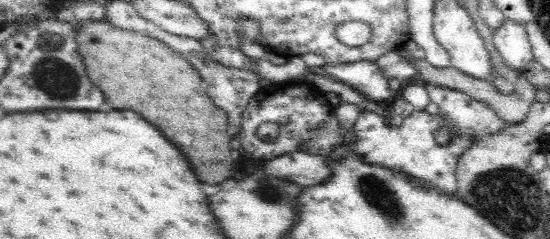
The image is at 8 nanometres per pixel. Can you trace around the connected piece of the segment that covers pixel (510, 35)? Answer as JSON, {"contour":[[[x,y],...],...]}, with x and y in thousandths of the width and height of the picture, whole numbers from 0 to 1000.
{"contour":[[[918,79],[896,138],[895,180],[916,272],[935,297],[949,297],[969,255],[956,134],[947,105],[933,88]]]}

